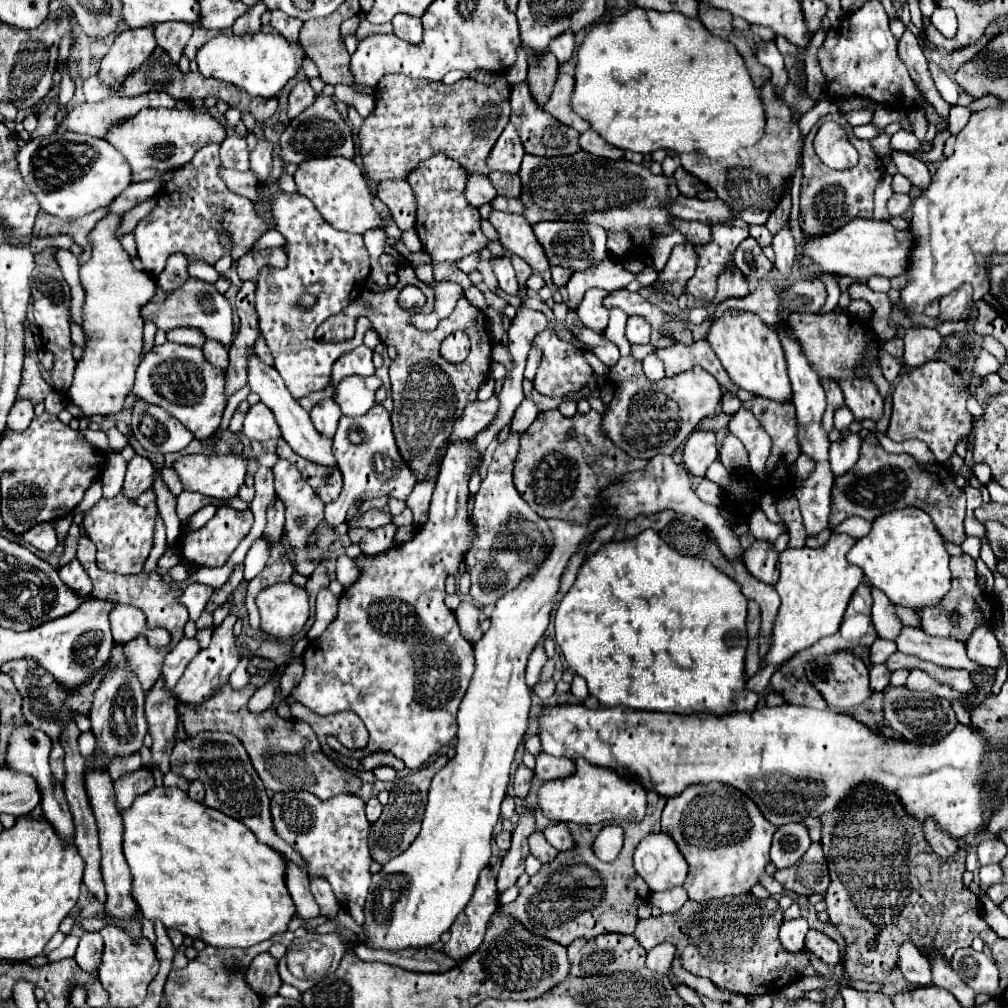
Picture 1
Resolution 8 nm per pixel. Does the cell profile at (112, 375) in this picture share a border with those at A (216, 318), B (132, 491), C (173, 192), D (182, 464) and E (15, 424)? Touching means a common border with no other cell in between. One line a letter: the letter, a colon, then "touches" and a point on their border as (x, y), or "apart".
A: touches (146, 304)
B: apart
C: touches (149, 273)
D: apart
E: apart

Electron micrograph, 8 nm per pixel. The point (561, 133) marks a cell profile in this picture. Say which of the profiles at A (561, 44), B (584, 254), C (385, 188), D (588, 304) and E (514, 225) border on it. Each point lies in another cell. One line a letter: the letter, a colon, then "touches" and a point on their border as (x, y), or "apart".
A: apart
B: apart
C: apart
D: apart
E: apart

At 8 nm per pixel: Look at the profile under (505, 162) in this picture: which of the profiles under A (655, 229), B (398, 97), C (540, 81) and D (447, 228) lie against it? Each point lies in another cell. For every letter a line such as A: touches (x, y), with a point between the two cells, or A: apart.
A: touches (521, 163)
B: touches (493, 147)
C: apart
D: apart

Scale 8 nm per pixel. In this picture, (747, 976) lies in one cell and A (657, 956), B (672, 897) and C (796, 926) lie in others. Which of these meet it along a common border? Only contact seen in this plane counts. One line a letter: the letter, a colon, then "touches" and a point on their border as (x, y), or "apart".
A: touches (667, 942)
B: touches (676, 910)
C: touches (781, 943)

